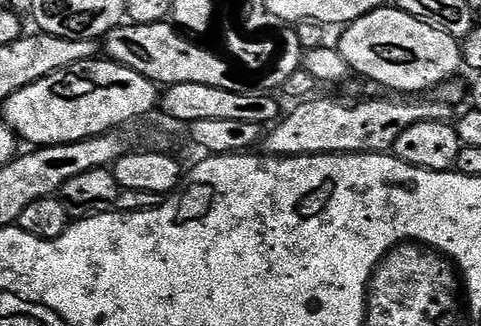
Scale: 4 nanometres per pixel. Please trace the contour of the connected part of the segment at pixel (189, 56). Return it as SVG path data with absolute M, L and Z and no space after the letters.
M123 22L104 38L105 55L117 64L128 66L128 70L136 70L136 74L144 74L144 78L154 81L159 86L197 82L204 86L220 86L220 90L232 90L232 94L277 93L284 86L284 82L288 82L288 78L292 78L292 74L296 74L303 67L304 49L290 48L290 56L282 60L282 72L274 72L274 76L266 76L266 80L250 80L250 76L242 76L242 72L234 72L230 64L222 64L222 60L217 60L216 51L201 48L190 40L193 39L170 22L160 24Z

